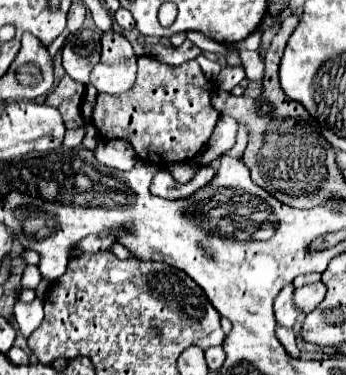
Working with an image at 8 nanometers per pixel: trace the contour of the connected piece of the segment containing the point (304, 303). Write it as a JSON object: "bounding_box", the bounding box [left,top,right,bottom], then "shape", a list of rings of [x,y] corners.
{"bounding_box":[295,280,325,314],"shape":[[[319,280],[315,284],[305,284],[303,288],[295,290],[295,304],[299,304],[299,308],[309,314],[311,310],[315,310],[315,306],[325,298],[325,284]]]}

